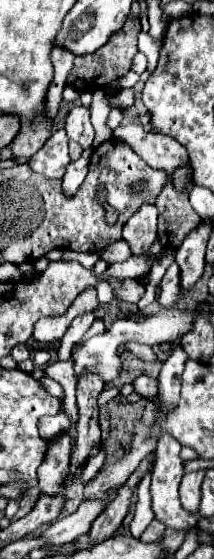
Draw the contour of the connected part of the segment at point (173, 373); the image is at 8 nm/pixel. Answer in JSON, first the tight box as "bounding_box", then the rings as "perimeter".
{"bounding_box":[158,346,188,412],"perimeter":[[[176,346],[168,360],[162,364],[162,372],[158,376],[160,382],[160,400],[162,400],[162,412],[168,412],[176,406],[178,396],[180,396],[180,376],[184,370],[184,362],[188,356],[180,346]]]}

